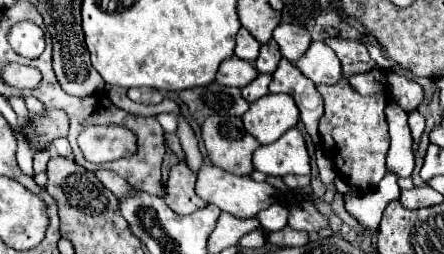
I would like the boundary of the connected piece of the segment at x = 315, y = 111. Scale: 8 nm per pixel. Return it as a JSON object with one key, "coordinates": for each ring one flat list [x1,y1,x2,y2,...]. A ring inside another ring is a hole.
{"coordinates":[[287,59,279,61,277,71,273,73,273,81,269,85,271,93,287,93,295,99,301,121,305,123,307,133,315,143,319,143,319,119,323,115,323,99,319,97,319,91,311,79,307,79,293,63]]}

